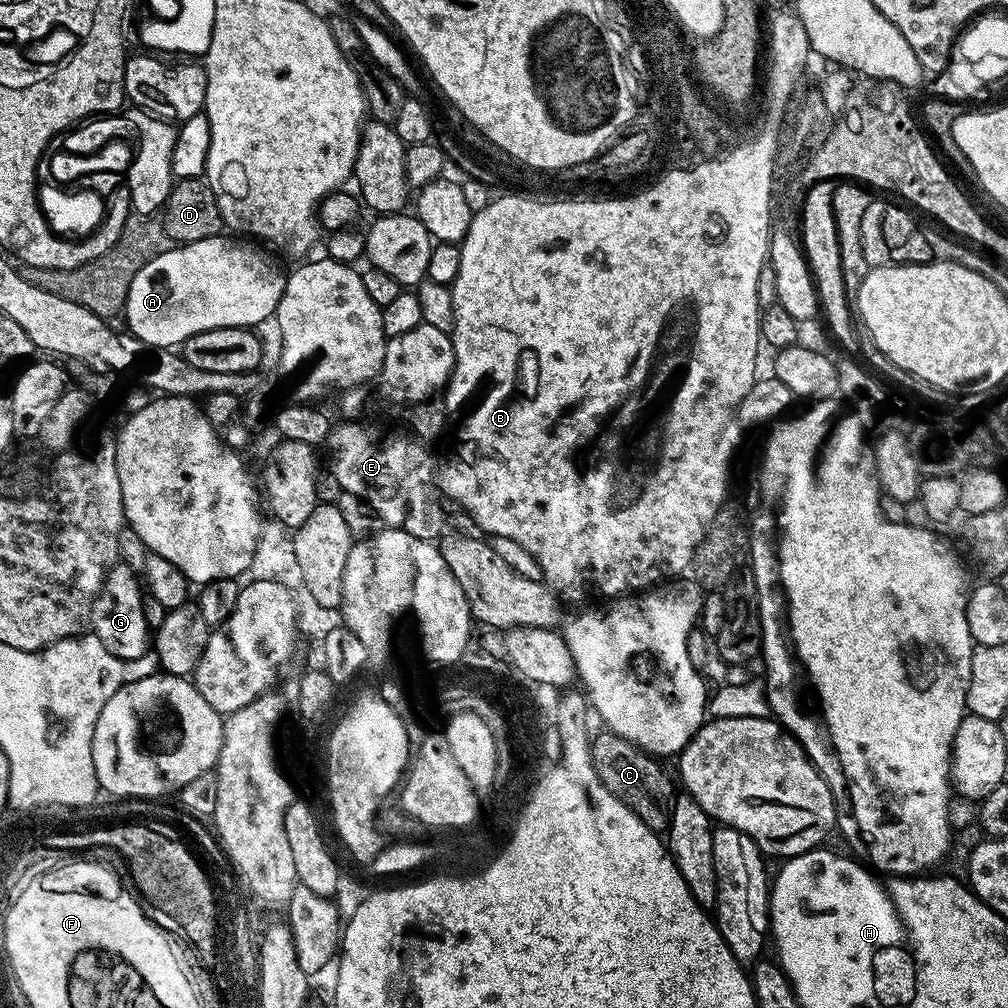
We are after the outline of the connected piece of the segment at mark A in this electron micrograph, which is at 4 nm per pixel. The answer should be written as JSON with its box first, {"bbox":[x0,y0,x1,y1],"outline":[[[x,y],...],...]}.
{"bbox":[122,235,285,348],"outline":[[[218,235],[212,239],[174,246],[140,268],[131,280],[122,313],[126,318],[127,331],[155,348],[174,348],[183,345],[186,338],[206,330],[254,328],[267,317],[269,319],[275,313],[285,288],[285,273],[283,270],[281,272],[275,260],[266,252],[267,249],[258,251],[251,241],[226,237]]]}

